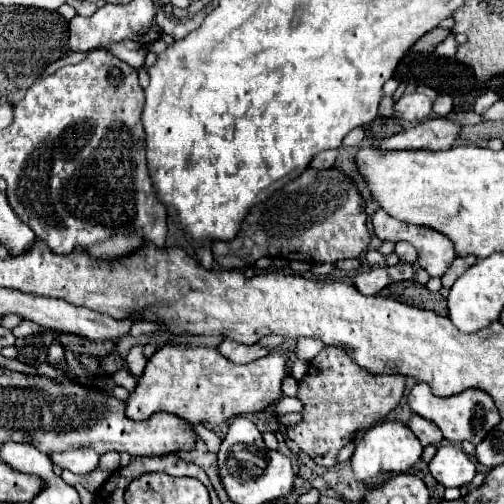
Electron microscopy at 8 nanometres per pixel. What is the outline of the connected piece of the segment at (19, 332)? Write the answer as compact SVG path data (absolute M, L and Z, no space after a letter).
M28 320L20 322L20 324L14 328L14 336L16 338L24 338L28 336L28 334L38 334L38 332L44 332L44 328L40 328L40 326L36 326L34 322L28 322Z

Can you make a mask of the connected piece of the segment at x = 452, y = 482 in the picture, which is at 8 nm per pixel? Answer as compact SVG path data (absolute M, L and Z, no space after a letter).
M440 446L436 456L430 460L430 472L432 476L446 488L460 488L468 482L472 482L476 468L472 458L458 446Z

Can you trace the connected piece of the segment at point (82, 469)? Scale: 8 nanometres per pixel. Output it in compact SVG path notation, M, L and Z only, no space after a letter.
M78 448L78 450L66 450L66 452L50 454L50 460L56 466L60 466L64 470L70 470L74 474L88 474L98 466L100 456L94 450Z

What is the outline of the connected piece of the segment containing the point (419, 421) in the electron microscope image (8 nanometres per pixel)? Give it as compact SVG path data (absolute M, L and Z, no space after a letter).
M412 416L410 422L408 422L408 426L410 426L410 430L416 434L416 438L420 440L422 446L428 446L428 444L440 444L440 442L444 440L440 428L438 428L434 422L426 420L426 418Z

